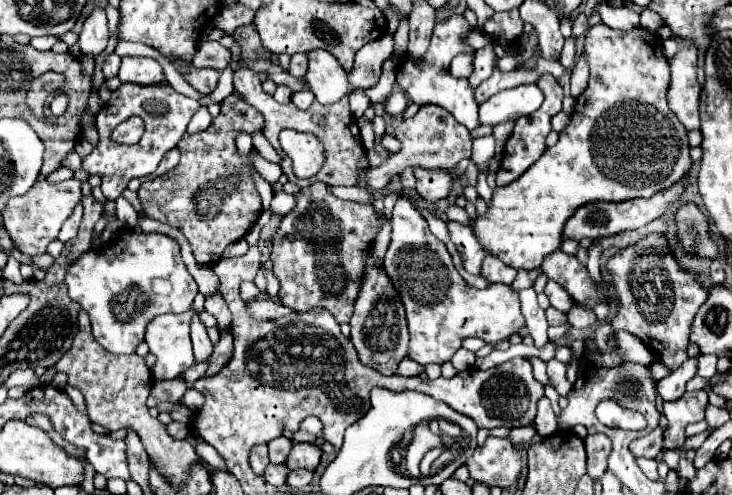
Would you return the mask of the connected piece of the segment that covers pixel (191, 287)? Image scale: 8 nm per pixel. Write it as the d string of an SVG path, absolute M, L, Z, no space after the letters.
M139 228L123 230L105 246L83 252L69 266L65 284L71 300L89 314L95 340L111 354L133 354L155 316L191 310L197 294L197 284L181 260L179 244L165 234L147 234Z

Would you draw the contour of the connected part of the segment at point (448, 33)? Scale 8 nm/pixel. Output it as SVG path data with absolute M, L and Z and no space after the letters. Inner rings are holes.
M451 14L447 20L439 20L435 24L435 32L429 44L429 50L421 60L409 60L409 54L403 56L399 68L397 68L397 84L407 94L407 98L415 104L437 104L449 110L457 122L465 124L469 130L479 126L477 120L477 102L473 96L473 88L467 78L455 78L449 72L449 64L459 54L475 54L475 48L465 42L465 34L471 32L471 26L461 14Z

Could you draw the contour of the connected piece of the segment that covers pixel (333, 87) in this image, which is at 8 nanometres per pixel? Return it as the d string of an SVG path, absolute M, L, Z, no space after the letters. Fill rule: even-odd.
M311 50L309 56L309 68L307 68L307 84L309 90L315 94L315 98L321 104L333 104L345 92L349 92L347 84L347 72L341 68L337 58L327 50Z

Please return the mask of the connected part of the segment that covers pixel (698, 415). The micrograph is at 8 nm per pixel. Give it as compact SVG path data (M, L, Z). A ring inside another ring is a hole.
M703 390L685 394L673 402L663 402L663 412L669 420L669 428L665 432L665 448L667 450L683 446L687 424L703 420L707 404L709 404L707 392L703 392Z

